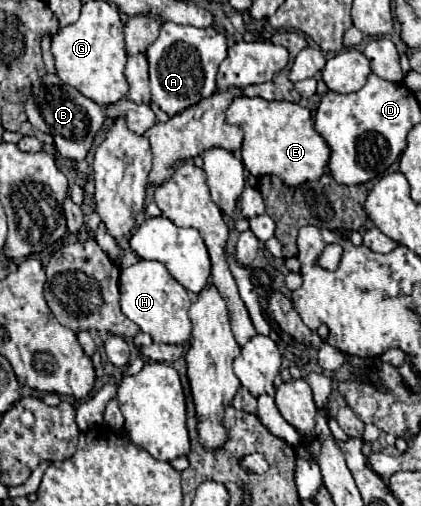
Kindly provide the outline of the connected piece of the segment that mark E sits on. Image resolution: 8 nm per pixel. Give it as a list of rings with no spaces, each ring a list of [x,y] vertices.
[[[235,97],[227,109],[227,123],[237,123],[243,133],[243,165],[255,175],[277,175],[289,187],[319,181],[325,173],[331,149],[315,131],[307,107],[289,101],[265,101],[261,97]]]

